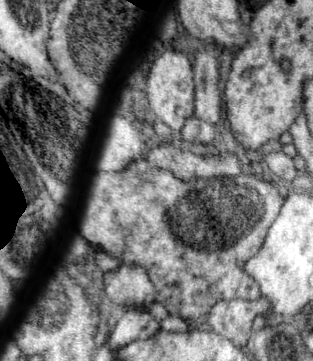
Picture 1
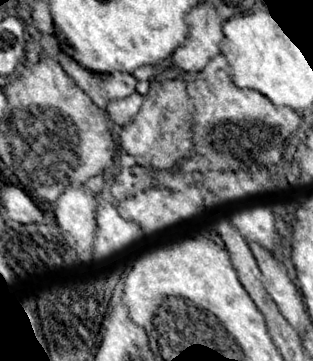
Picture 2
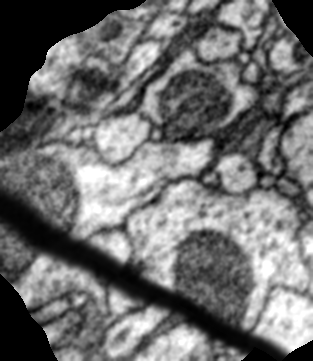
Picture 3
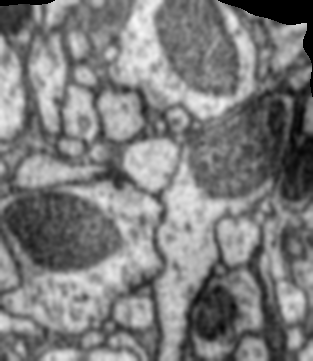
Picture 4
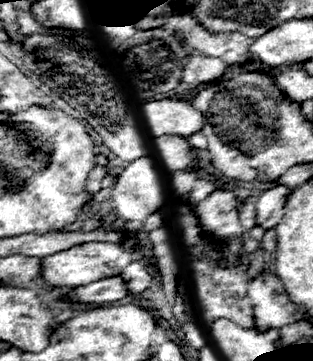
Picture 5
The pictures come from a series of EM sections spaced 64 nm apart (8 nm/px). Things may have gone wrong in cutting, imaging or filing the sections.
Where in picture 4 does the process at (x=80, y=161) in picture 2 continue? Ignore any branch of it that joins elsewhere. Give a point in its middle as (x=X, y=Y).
(x=233, y=305)

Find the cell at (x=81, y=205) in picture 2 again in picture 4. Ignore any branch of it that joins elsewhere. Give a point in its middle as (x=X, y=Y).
(x=239, y=237)

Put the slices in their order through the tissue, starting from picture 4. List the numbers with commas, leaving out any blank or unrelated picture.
4, 3, 1, 5, 2

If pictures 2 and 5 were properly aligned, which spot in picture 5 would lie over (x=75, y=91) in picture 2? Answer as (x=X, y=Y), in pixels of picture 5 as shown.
(x=282, y=167)

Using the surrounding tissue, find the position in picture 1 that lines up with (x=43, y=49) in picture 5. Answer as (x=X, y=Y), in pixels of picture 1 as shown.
(x=1, y=88)

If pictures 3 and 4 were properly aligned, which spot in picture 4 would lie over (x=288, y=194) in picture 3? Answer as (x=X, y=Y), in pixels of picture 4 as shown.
(x=88, y=335)

